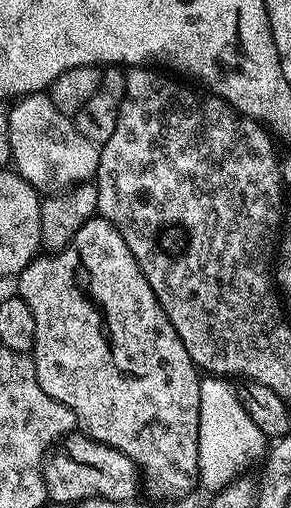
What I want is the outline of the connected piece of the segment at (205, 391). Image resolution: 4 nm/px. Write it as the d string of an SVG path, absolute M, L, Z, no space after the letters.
M207 375L200 380L201 415L199 416L199 476L200 486L218 491L236 477L258 455L264 452L263 432L249 419L249 411L239 401L236 386L218 375Z

